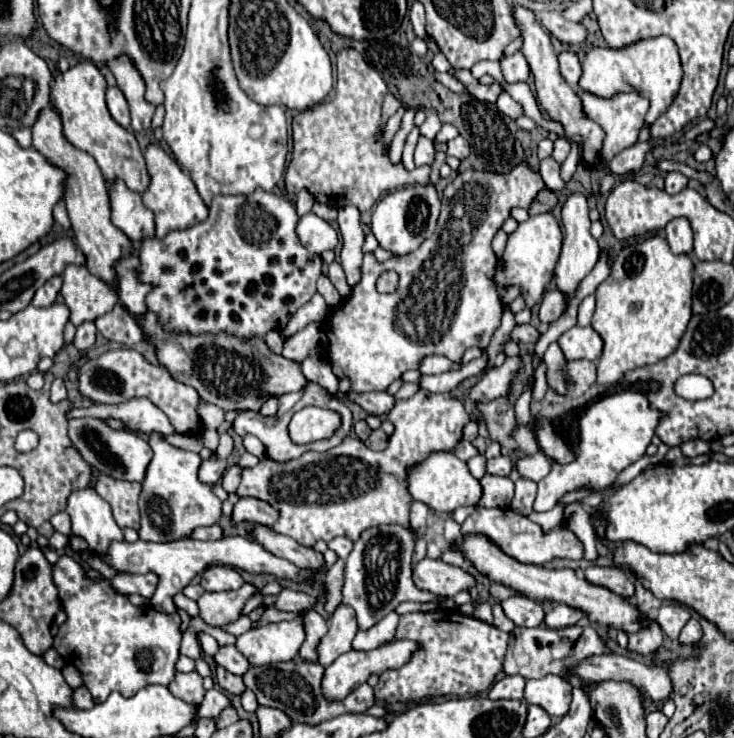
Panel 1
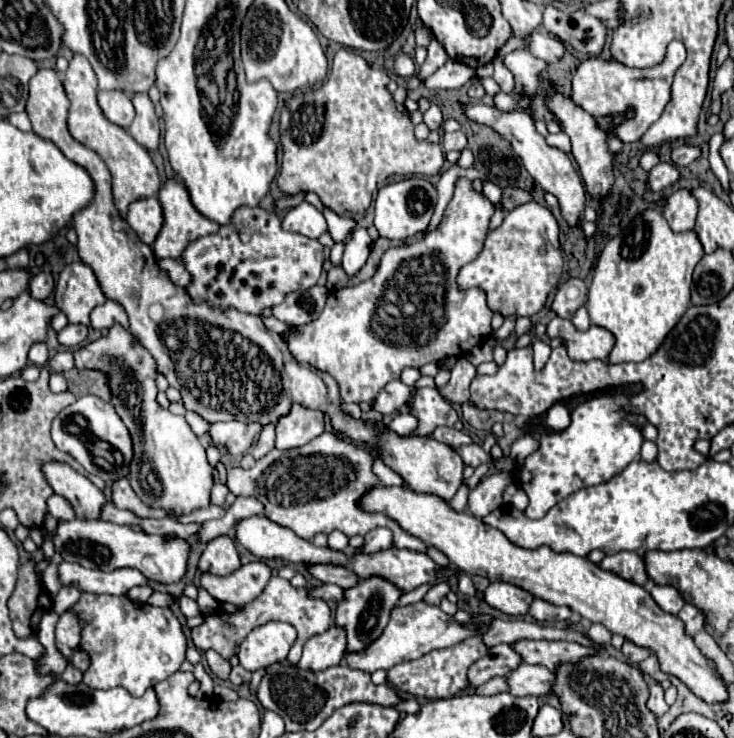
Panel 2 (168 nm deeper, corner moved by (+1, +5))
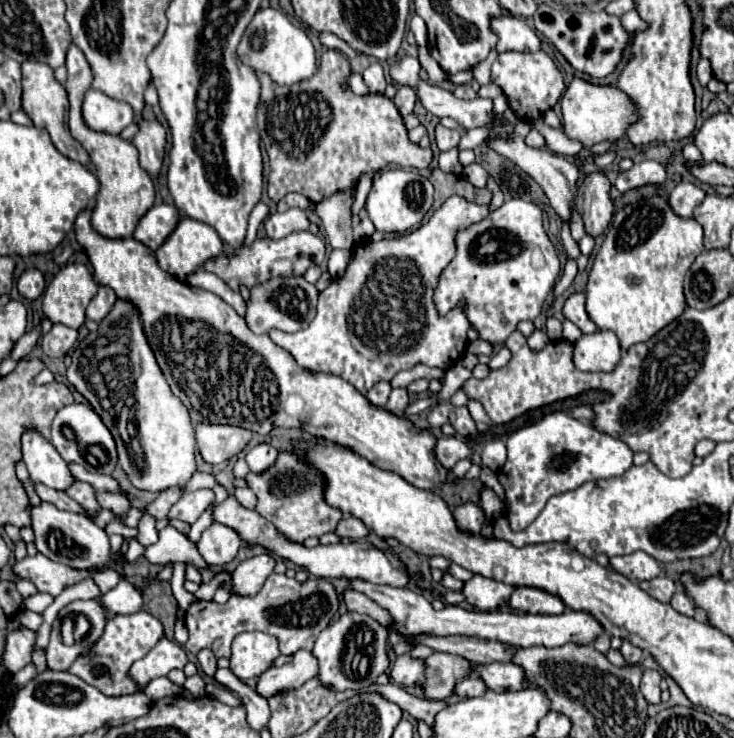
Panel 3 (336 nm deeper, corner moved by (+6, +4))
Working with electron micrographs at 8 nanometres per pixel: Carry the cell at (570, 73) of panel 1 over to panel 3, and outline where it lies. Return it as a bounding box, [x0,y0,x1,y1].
[491,14,541,52]

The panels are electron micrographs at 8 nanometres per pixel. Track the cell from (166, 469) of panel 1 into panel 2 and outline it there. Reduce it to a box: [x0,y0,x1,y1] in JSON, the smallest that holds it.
[74,325,212,515]

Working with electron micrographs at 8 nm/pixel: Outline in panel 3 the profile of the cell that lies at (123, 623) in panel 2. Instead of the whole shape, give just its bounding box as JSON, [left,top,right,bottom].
[129,638,187,690]

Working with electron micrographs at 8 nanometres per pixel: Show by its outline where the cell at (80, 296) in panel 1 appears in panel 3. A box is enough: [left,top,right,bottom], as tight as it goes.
[43,264,97,328]

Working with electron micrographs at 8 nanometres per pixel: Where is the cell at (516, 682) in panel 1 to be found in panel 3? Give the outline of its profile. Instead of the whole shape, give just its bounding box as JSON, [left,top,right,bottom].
[455,676,487,698]

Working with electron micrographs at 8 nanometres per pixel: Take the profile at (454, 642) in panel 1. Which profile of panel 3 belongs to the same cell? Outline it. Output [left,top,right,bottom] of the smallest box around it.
[389,654,425,686]

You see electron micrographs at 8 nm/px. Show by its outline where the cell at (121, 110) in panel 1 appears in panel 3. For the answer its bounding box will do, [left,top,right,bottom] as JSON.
[83,90,133,134]

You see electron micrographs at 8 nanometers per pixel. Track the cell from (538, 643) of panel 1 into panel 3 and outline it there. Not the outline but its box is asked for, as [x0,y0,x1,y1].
[423,654,473,700]

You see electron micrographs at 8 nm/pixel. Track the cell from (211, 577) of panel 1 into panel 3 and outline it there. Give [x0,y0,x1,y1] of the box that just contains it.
[197,522,239,566]

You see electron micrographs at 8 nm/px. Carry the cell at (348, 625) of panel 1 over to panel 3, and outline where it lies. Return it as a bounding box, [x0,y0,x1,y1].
[257,650,317,698]

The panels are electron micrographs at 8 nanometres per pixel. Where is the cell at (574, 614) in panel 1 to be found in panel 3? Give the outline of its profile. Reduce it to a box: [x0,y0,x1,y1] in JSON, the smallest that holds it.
[509,588,565,614]

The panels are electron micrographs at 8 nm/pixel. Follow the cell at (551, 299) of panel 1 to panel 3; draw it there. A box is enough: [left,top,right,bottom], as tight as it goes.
[563,292,597,334]

